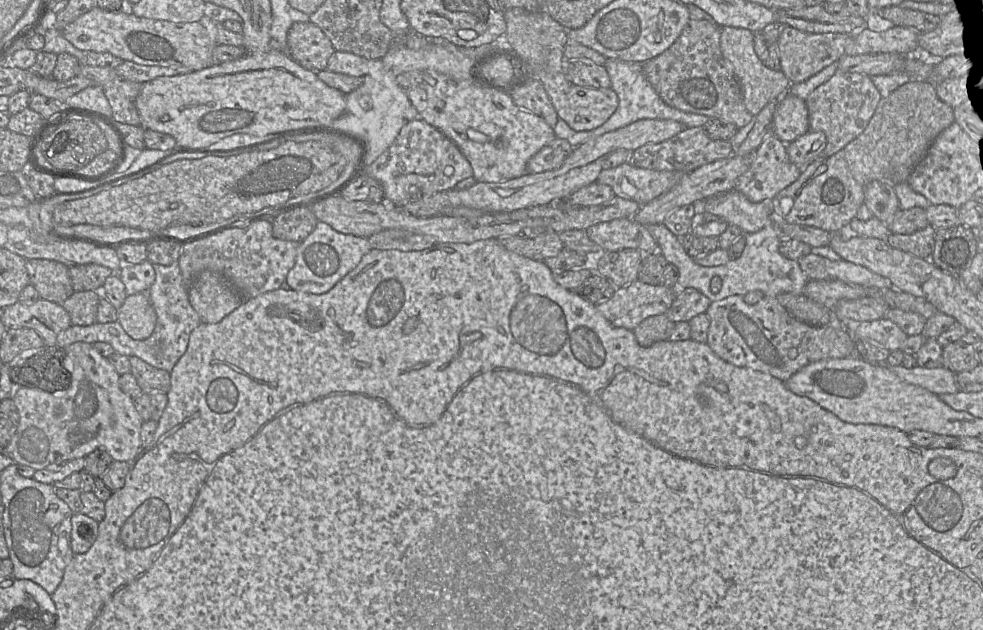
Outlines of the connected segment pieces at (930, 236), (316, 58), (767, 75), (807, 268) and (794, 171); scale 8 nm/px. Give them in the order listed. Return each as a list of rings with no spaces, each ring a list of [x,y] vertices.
[[[930,225],[912,234],[891,233],[887,243],[896,249],[924,259],[930,259],[935,244],[935,231]]]
[[[312,22],[294,23],[287,35],[287,54],[304,69],[325,70],[334,54],[330,39]]]
[[[720,27],[720,47],[724,57],[733,65],[737,81],[741,86],[747,111],[755,117],[769,102],[788,92],[790,81],[782,70],[772,70],[764,65],[754,49],[754,33],[748,29]]]
[[[809,253],[797,260],[801,270],[813,280],[841,280],[862,285],[868,289],[891,287],[886,278],[869,269],[845,260],[832,261]]]
[[[770,133],[754,152],[749,168],[737,179],[734,189],[754,203],[771,201],[780,191],[794,183],[801,171],[801,168],[790,162],[786,144]]]

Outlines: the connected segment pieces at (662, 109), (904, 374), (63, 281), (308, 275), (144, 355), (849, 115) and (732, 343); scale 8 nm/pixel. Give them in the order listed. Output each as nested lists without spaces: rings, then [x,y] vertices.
[[[607,58],[603,66],[609,74],[611,80],[611,88],[617,94],[619,100],[618,107],[613,115],[602,126],[592,131],[575,131],[571,129],[565,121],[559,118],[557,124],[553,128],[555,137],[568,141],[573,148],[582,145],[592,138],[597,138],[606,133],[624,128],[638,120],[674,120],[680,122],[686,128],[704,127],[711,120],[711,118],[707,116],[684,112],[666,104],[645,77],[642,70],[642,63],[627,62],[620,59]]]
[[[886,365],[903,381],[921,386],[938,396],[959,391],[956,373],[943,366],[936,368],[916,366],[912,369],[907,369],[902,365]]]
[[[27,259],[26,269],[29,283],[37,290],[41,299],[63,304],[75,291],[70,277],[70,267],[50,259]]]
[[[318,222],[313,231],[299,243],[294,266],[285,282],[295,291],[323,294],[352,271],[371,249],[367,238],[344,234],[324,222]]]
[[[179,259],[170,265],[153,264],[153,267],[155,280],[147,293],[155,309],[157,320],[150,337],[144,340],[135,340],[124,331],[119,321],[116,320],[108,323],[95,322],[87,326],[71,325],[58,334],[56,344],[67,347],[75,342],[90,344],[106,342],[112,346],[116,353],[127,357],[136,356],[151,366],[171,373],[176,363],[186,352],[192,331],[202,322],[189,301],[188,287],[181,274]]]
[[[837,70],[825,83],[814,89],[805,99],[809,128],[823,132],[826,146],[822,158],[828,158],[857,138],[874,115],[881,96],[870,76]]]
[[[731,295],[711,302],[705,312],[710,319],[706,343],[723,360],[739,367],[768,373],[787,381],[812,362],[857,356],[856,338],[852,332],[835,323],[812,326],[794,318],[777,300],[764,296],[755,304],[747,304],[743,296]]]

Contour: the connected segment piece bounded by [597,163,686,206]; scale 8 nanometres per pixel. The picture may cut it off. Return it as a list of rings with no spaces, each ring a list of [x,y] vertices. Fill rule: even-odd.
[[[624,163],[602,170],[597,181],[611,187],[616,197],[645,205],[674,188],[686,174],[636,168]]]

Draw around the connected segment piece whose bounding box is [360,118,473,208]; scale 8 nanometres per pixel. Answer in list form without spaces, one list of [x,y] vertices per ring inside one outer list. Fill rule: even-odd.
[[[421,118],[407,121],[392,145],[361,173],[377,180],[383,187],[384,200],[402,208],[410,201],[410,192],[424,197],[451,190],[471,176],[473,169],[458,146],[441,131]]]

